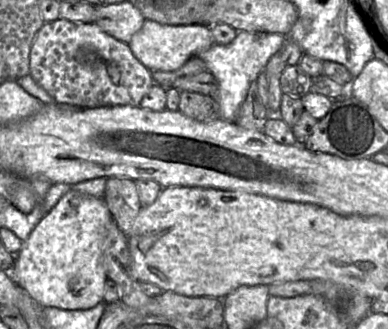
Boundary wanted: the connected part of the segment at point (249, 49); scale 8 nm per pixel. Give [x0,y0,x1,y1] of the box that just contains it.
[198,31,286,122]

